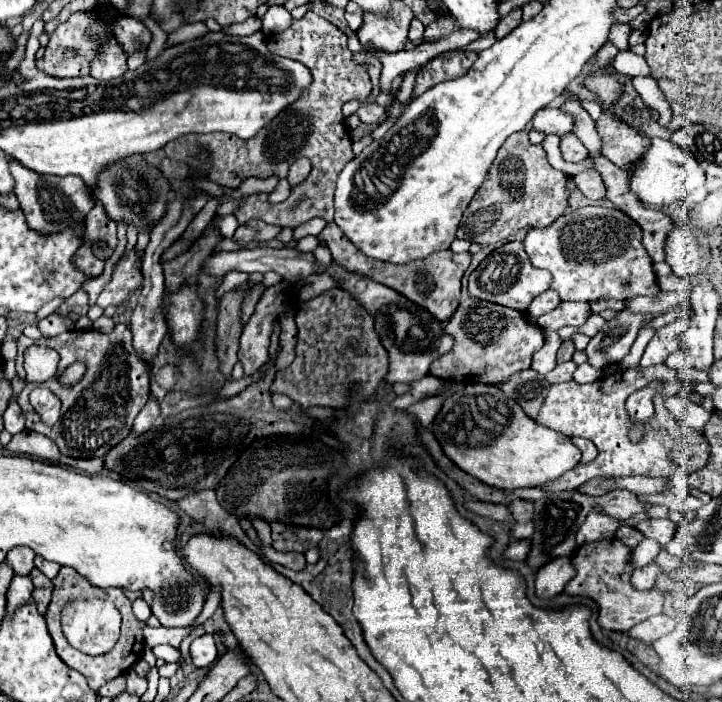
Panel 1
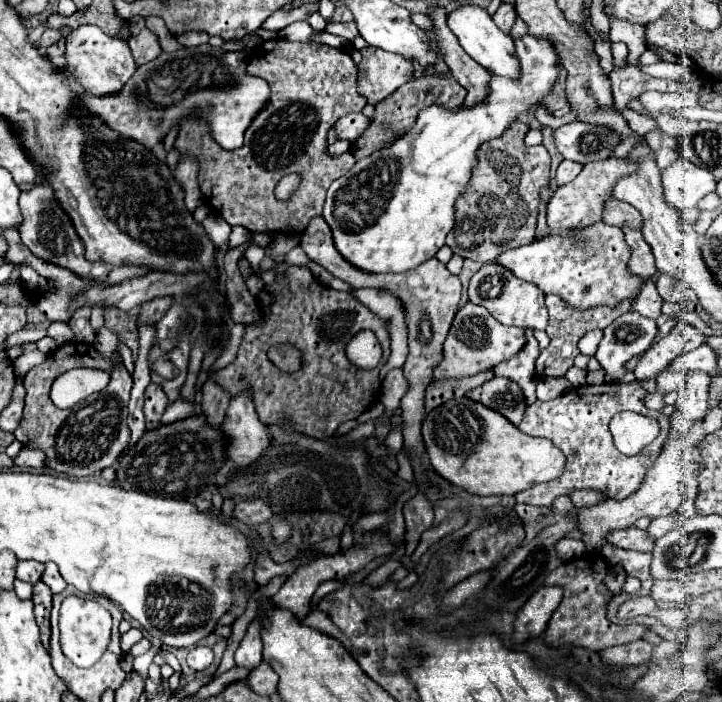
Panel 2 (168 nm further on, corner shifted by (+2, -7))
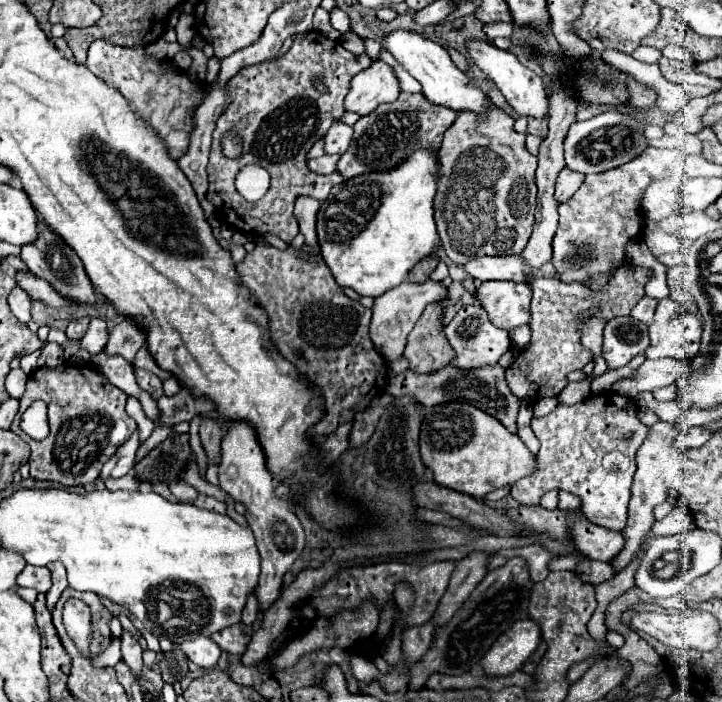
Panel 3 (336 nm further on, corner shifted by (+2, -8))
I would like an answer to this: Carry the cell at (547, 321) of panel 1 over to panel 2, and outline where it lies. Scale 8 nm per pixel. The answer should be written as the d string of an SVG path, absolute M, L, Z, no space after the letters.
M494 261L482 265L472 275L470 287L468 287L468 299L472 303L486 307L502 325L534 327L534 329L546 329L546 325L548 325L544 291L538 285L518 279L514 273L510 273L510 269L504 269L500 263L494 263Z

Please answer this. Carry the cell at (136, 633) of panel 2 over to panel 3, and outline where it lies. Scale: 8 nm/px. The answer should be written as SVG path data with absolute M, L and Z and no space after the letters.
M112 638L112 642L110 642L110 646L104 650L104 652L100 652L100 654L96 654L94 658L90 658L92 660L92 664L96 666L96 668L106 668L106 666L116 666L120 660L122 660L121 653L121 640L120 638Z

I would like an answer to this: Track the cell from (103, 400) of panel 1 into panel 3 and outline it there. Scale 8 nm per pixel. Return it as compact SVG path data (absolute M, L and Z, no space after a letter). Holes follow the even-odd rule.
M64 362L58 368L38 368L28 376L26 392L20 398L18 416L12 422L12 432L26 440L32 448L30 476L36 480L52 480L66 488L86 486L100 476L106 460L130 438L136 422L126 414L126 394L112 386L108 378L100 376L92 366L72 366ZM42 400L48 406L50 434L46 440L32 440L20 430L22 412L34 402Z

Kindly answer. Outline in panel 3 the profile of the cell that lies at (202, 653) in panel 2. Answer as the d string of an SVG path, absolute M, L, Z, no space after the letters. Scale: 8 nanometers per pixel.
M198 636L194 640L182 642L182 650L186 652L186 656L194 664L198 664L200 668L206 668L206 670L212 668L218 662L220 652L222 652L220 646L212 638L208 638L208 636Z

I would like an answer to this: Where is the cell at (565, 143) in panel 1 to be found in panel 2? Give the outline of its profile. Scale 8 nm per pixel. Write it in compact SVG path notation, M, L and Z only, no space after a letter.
M564 159L564 161L558 165L558 171L556 171L556 181L558 181L558 185L566 185L566 183L572 181L580 171L582 171L582 165L580 165L580 163Z

